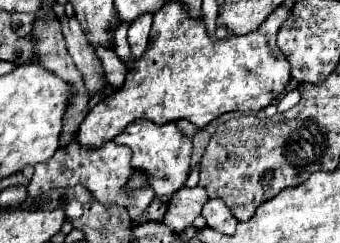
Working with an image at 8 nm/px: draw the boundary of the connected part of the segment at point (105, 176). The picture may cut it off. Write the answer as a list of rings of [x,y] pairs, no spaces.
[[[73,138],[73,142],[69,142],[67,146],[61,146],[55,156],[45,162],[45,164],[37,164],[35,166],[35,178],[37,182],[31,182],[27,186],[27,192],[31,196],[41,196],[53,188],[69,188],[69,186],[85,186],[89,188],[89,192],[93,194],[93,198],[105,206],[125,206],[131,220],[137,220],[147,206],[151,204],[151,200],[155,198],[155,192],[149,190],[125,190],[125,182],[129,180],[131,174],[131,150],[127,146],[117,146],[113,142],[103,144],[101,148],[85,148],[77,138]]]

